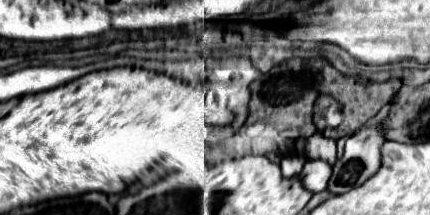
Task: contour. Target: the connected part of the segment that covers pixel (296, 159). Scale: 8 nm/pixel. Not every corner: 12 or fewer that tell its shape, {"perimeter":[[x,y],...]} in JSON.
{"perimeter":[[284,156],[280,162],[284,176],[300,174],[304,156]]}

